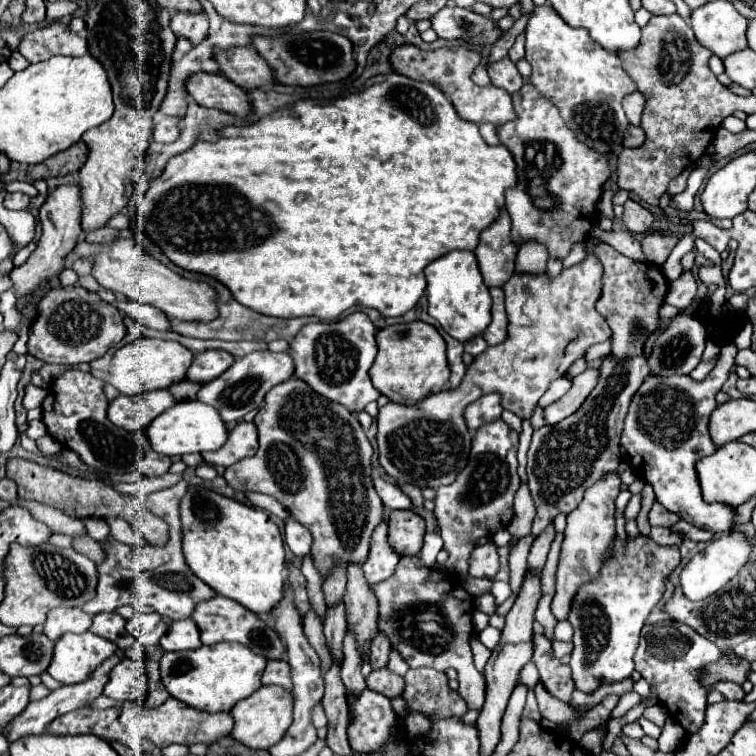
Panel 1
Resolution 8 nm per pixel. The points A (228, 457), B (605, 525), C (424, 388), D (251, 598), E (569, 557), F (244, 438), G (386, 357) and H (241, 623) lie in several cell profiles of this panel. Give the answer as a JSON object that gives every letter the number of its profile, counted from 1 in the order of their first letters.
{"A":1,"B":2,"C":3,"D":4,"E":2,"F":1,"G":3,"H":5}

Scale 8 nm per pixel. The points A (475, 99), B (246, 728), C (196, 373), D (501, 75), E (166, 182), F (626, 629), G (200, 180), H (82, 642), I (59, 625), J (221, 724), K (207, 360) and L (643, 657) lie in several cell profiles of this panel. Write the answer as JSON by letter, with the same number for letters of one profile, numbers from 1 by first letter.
{"A":1,"B":2,"C":3,"D":4,"E":5,"F":6,"G":5,"H":7,"I":8,"J":9,"K":3,"L":10}

